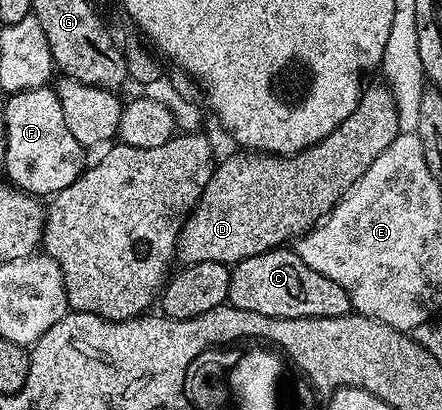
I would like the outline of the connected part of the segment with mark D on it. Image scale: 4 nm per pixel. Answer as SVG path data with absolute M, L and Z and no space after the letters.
M379 84L379 86L369 87L368 90L366 87L366 89L360 93L359 103L353 108L353 112L349 117L345 120L341 120L341 124L337 124L337 128L333 132L329 132L329 136L325 136L316 146L309 146L296 154L265 154L257 150L248 150L246 148L236 149L236 154L229 155L220 166L218 163L218 165L212 169L209 184L205 184L205 192L199 197L199 203L196 204L195 209L187 215L187 220L183 223L183 230L179 234L179 245L177 247L178 261L183 264L190 264L192 262L226 262L228 264L234 264L240 262L242 258L257 256L261 252L282 247L292 240L302 238L320 219L331 213L331 209L349 192L351 185L365 173L369 168L369 164L373 164L373 160L377 160L377 156L381 156L381 152L385 152L385 148L389 148L389 144L393 144L393 140L398 134L399 121L397 120L397 104L393 100L391 89L385 84Z

